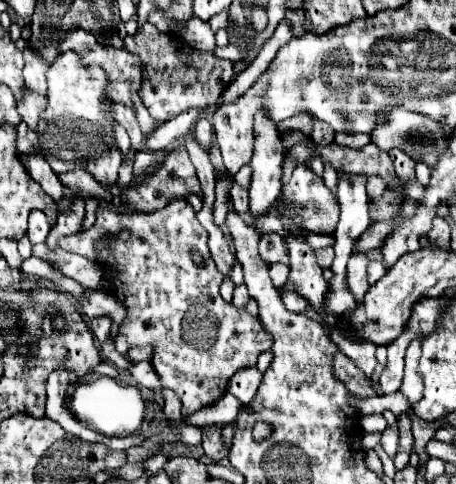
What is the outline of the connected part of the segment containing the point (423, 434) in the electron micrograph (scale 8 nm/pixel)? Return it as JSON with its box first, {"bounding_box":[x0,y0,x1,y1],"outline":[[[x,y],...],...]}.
{"bounding_box":[412,415,440,460],"outline":[[[413,415],[412,417],[412,434],[414,438],[414,445],[418,448],[418,456],[420,460],[428,460],[428,454],[426,454],[425,446],[436,434],[440,427],[436,426],[433,423],[424,421],[417,416]]]}

